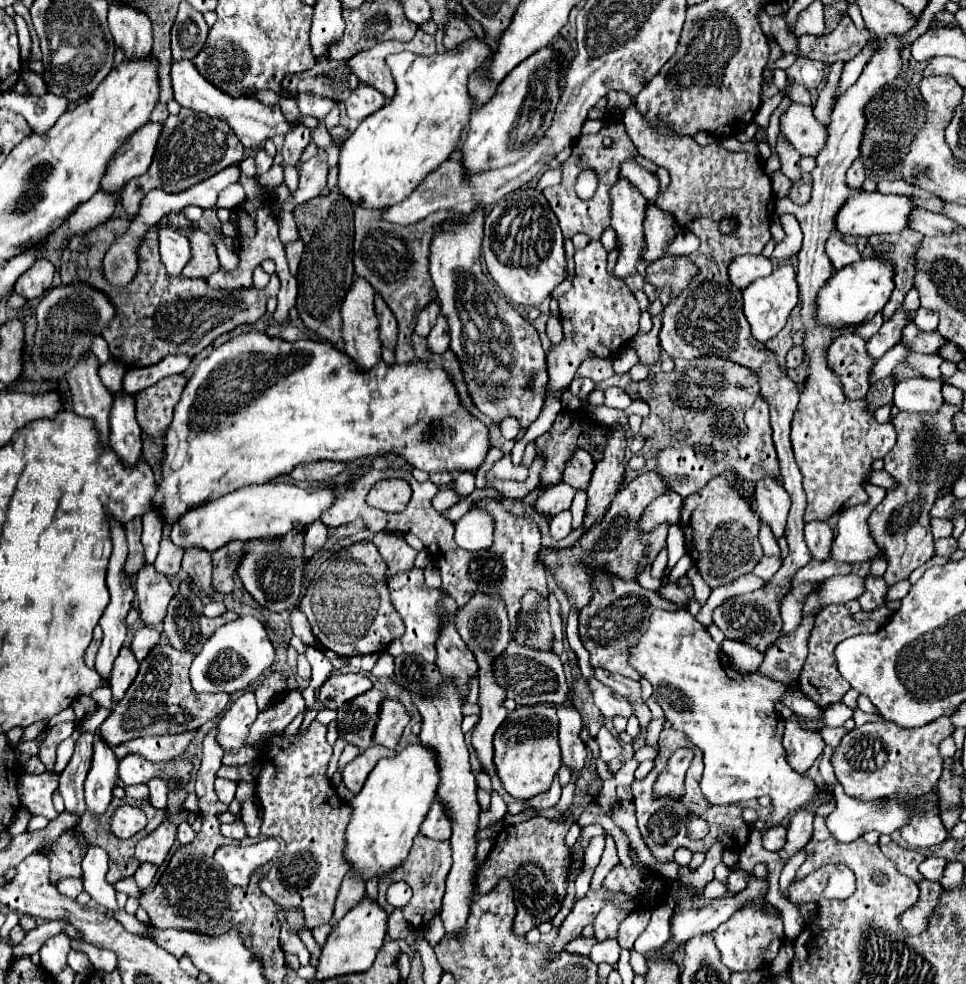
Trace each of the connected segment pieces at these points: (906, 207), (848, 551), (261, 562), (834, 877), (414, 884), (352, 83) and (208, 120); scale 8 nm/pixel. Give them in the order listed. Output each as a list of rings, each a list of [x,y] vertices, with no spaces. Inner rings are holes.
[[[878,191],[874,193],[862,193],[862,195],[850,195],[840,213],[836,215],[836,229],[840,233],[850,233],[850,235],[876,235],[876,233],[900,233],[906,229],[912,221],[912,213],[916,211],[916,203],[910,195],[896,195],[888,193],[882,195]]]
[[[866,483],[869,500],[856,509],[844,509],[839,513],[838,535],[832,541],[832,561],[870,561],[872,557],[880,557],[880,549],[868,533],[868,513],[883,500],[886,490]]]
[[[292,529],[284,535],[284,541],[270,543],[270,541],[252,541],[248,545],[248,553],[238,565],[238,577],[242,579],[246,591],[266,609],[270,611],[284,611],[296,607],[300,599],[300,579],[302,579],[302,569],[306,561],[302,559],[302,541],[304,541],[304,531],[302,529]]]
[[[822,865],[808,877],[794,881],[788,889],[792,903],[808,903],[822,899],[848,899],[856,891],[852,869],[846,865]]]
[[[418,833],[416,841],[414,841],[414,845],[412,845],[412,849],[408,853],[408,861],[404,861],[404,865],[400,865],[400,869],[396,869],[396,873],[392,873],[392,877],[388,877],[388,881],[380,881],[380,887],[378,887],[380,907],[386,909],[388,913],[392,913],[394,907],[386,901],[386,889],[394,881],[406,881],[412,887],[414,895],[408,901],[408,905],[402,907],[404,919],[412,927],[416,927],[416,929],[426,927],[428,921],[440,913],[442,895],[444,895],[444,881],[446,881],[446,875],[448,875],[450,867],[452,867],[452,847],[450,847],[450,841],[434,841],[434,839]]]
[[[320,59],[316,65],[304,73],[284,77],[282,89],[288,93],[316,93],[320,97],[330,97],[334,101],[346,101],[356,89],[358,77],[352,73],[346,61]]]
[[[182,109],[178,115],[170,115],[164,121],[164,129],[158,139],[158,147],[156,147],[150,169],[144,175],[134,177],[132,181],[128,181],[124,185],[120,201],[130,215],[136,215],[140,211],[140,201],[144,199],[144,195],[148,191],[158,187],[158,189],[164,189],[166,193],[180,193],[216,173],[220,173],[228,165],[240,163],[244,159],[242,147],[244,145],[232,133],[228,123],[216,121],[214,117],[196,113],[192,109]]]

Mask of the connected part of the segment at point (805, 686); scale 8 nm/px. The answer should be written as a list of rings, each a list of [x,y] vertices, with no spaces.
[[[831,604],[826,606],[816,617],[816,623],[811,631],[810,641],[808,641],[808,659],[800,671],[800,685],[804,695],[808,695],[818,707],[828,707],[836,701],[840,701],[846,691],[850,689],[848,681],[840,677],[838,667],[836,667],[836,657],[834,657],[834,647],[858,633],[874,633],[880,625],[876,621],[856,621],[852,613],[846,609],[844,604]]]

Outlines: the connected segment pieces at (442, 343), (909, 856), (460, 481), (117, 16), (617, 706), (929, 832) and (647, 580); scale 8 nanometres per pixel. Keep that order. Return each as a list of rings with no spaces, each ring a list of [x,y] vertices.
[[[440,313],[438,315],[438,321],[436,325],[432,327],[430,335],[428,335],[428,347],[436,353],[442,353],[446,351],[450,345],[450,339],[448,339],[448,321],[444,321],[444,315]]]
[[[888,843],[888,845],[880,847],[880,849],[882,849],[882,853],[884,853],[890,861],[894,861],[896,869],[898,869],[902,875],[910,877],[910,879],[916,881],[916,883],[920,883],[920,881],[924,879],[922,873],[918,871],[918,865],[926,859],[924,853],[914,851],[914,849],[904,849],[904,847],[900,847],[898,843]]]
[[[462,471],[454,483],[454,491],[460,496],[466,497],[475,489],[475,474],[470,471]]]
[[[112,1],[108,7],[108,23],[116,45],[130,57],[146,57],[152,51],[152,23],[148,13],[124,5],[124,1]]]
[[[596,677],[588,679],[588,689],[592,693],[592,699],[594,699],[594,705],[602,711],[604,717],[614,717],[614,715],[622,715],[622,717],[630,717],[634,711],[632,711],[632,705],[618,693],[614,693],[610,687],[602,685]]]
[[[932,809],[932,813],[928,815],[912,813],[912,821],[908,821],[908,825],[904,825],[900,833],[908,845],[922,849],[938,845],[948,837],[948,831],[942,825],[940,813],[936,813],[936,809]]]
[[[644,569],[644,571],[640,573],[638,583],[640,583],[644,589],[652,589],[652,591],[660,589],[660,579],[654,579],[654,577],[650,575],[650,569]]]

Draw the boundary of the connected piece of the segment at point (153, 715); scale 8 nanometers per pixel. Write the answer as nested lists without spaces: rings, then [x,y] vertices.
[[[158,643],[156,649],[152,649],[152,653],[148,653],[148,657],[140,663],[140,671],[132,681],[132,685],[128,687],[124,699],[114,707],[112,715],[100,725],[98,731],[102,739],[108,745],[116,747],[136,737],[184,733],[222,715],[222,711],[226,711],[230,695],[196,693],[188,681],[188,669],[192,661],[194,661],[192,653],[172,649],[170,643]]]

